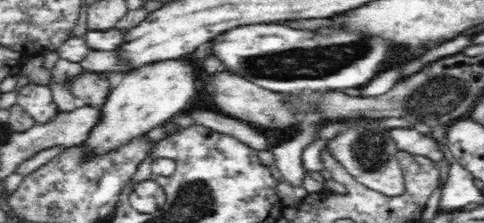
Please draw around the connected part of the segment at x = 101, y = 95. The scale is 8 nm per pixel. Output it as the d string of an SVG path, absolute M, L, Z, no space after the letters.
M82 72L70 82L72 94L84 105L99 107L105 103L111 87L109 80L97 72Z

